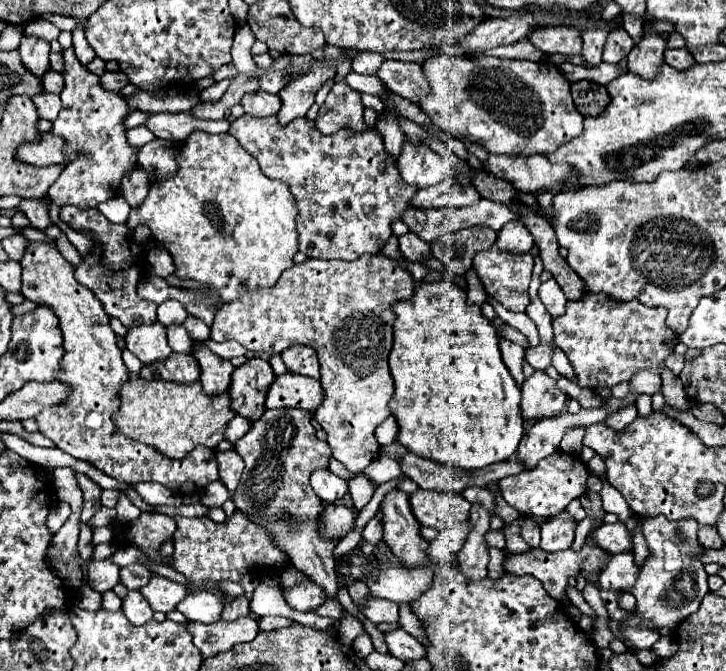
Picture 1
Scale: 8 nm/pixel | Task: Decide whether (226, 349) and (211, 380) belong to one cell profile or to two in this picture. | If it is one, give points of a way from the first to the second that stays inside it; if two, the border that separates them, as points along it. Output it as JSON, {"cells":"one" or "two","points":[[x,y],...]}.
{"cells":"two","points":[[199,345],[209,347],[212,353],[219,355],[221,358],[230,360]]}

